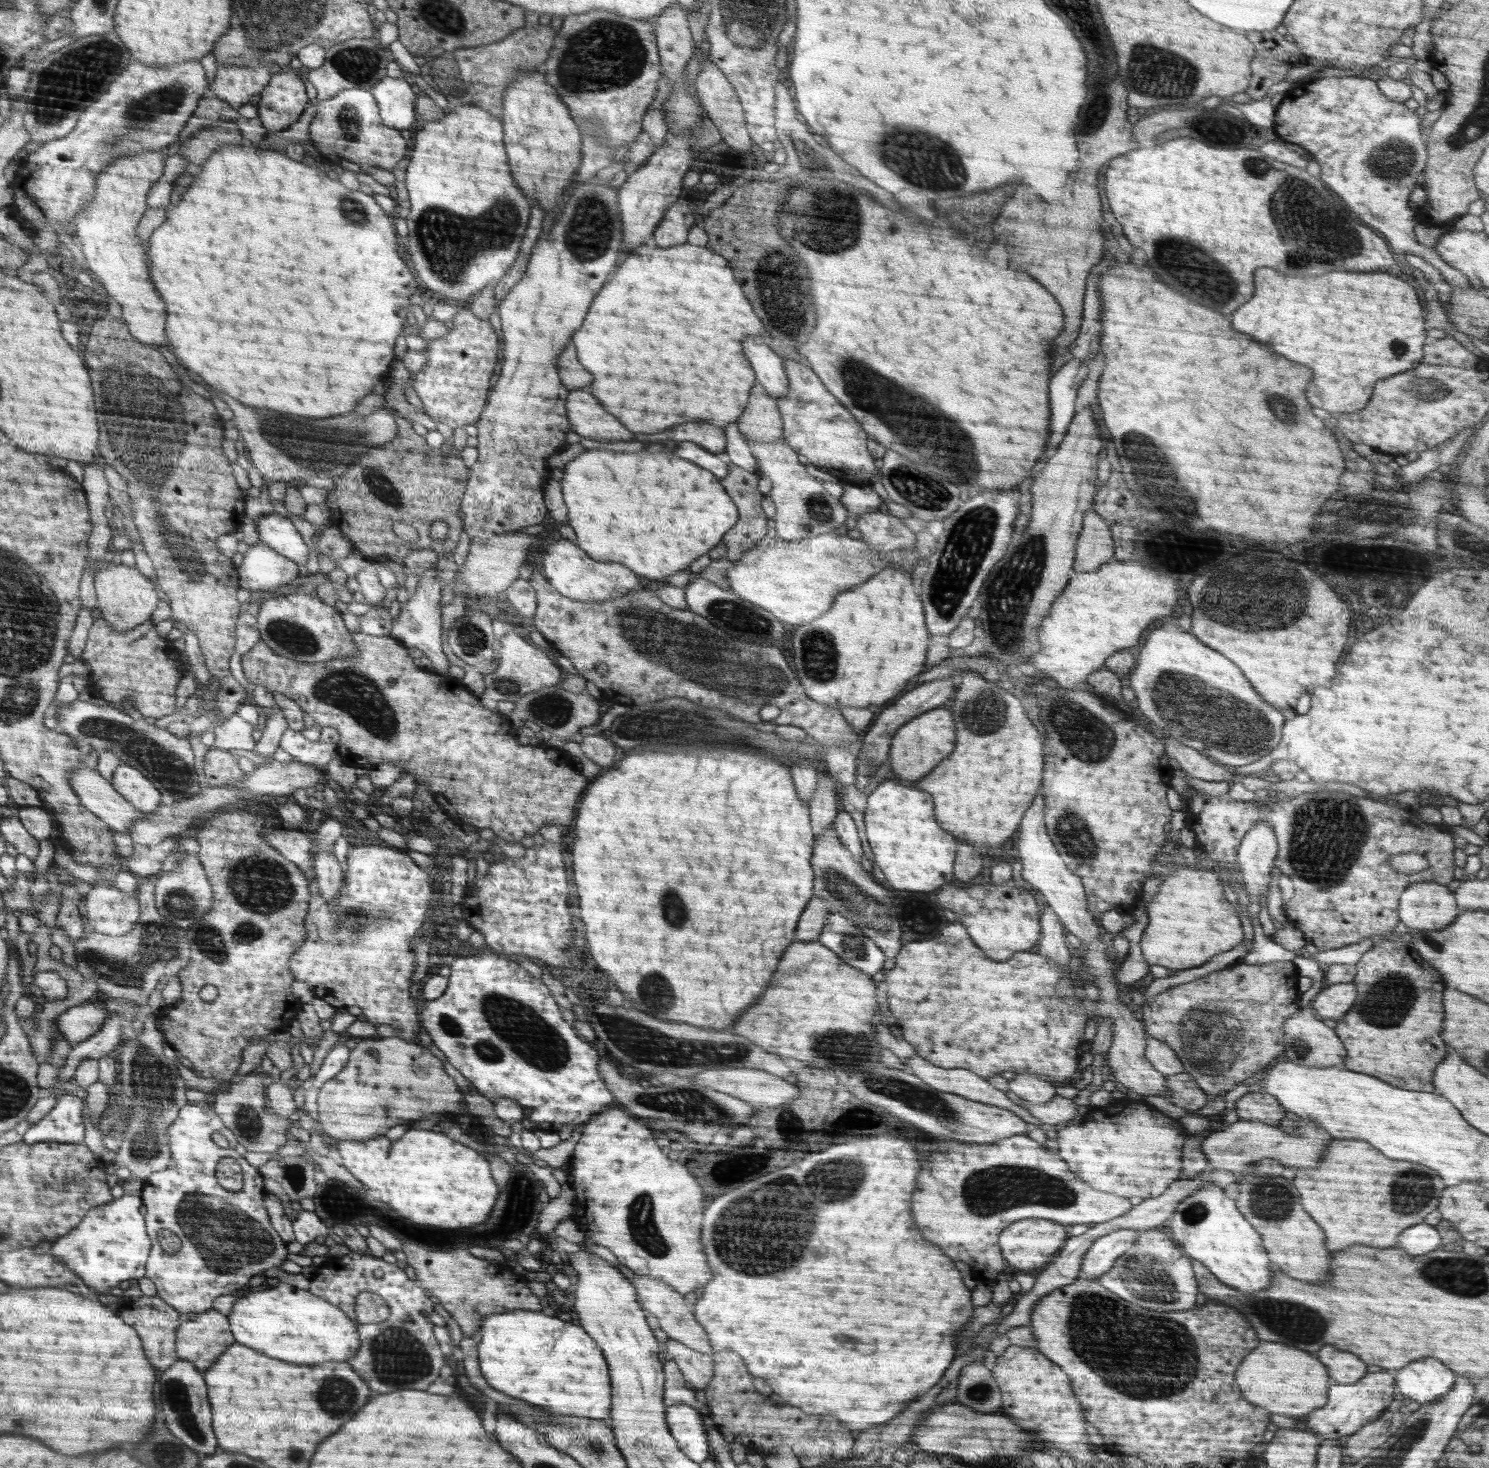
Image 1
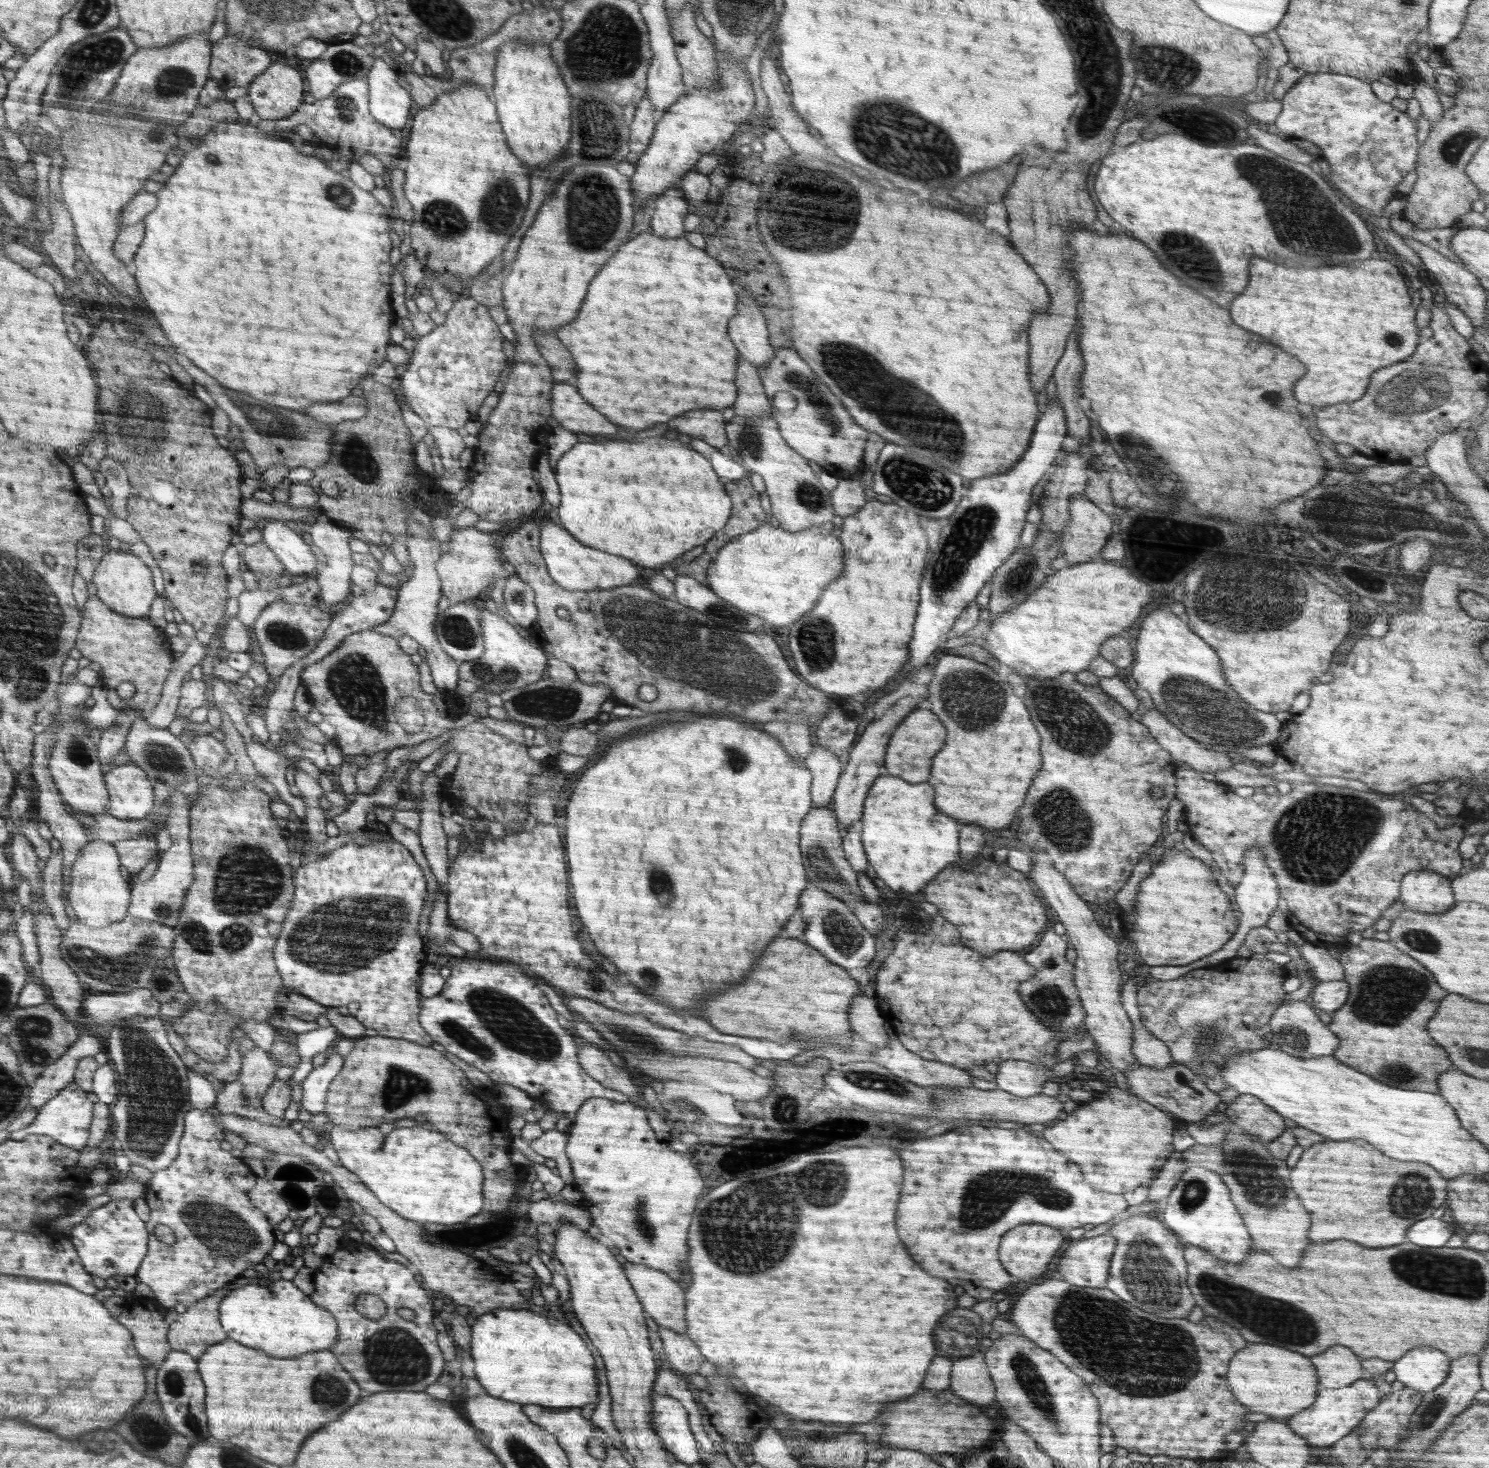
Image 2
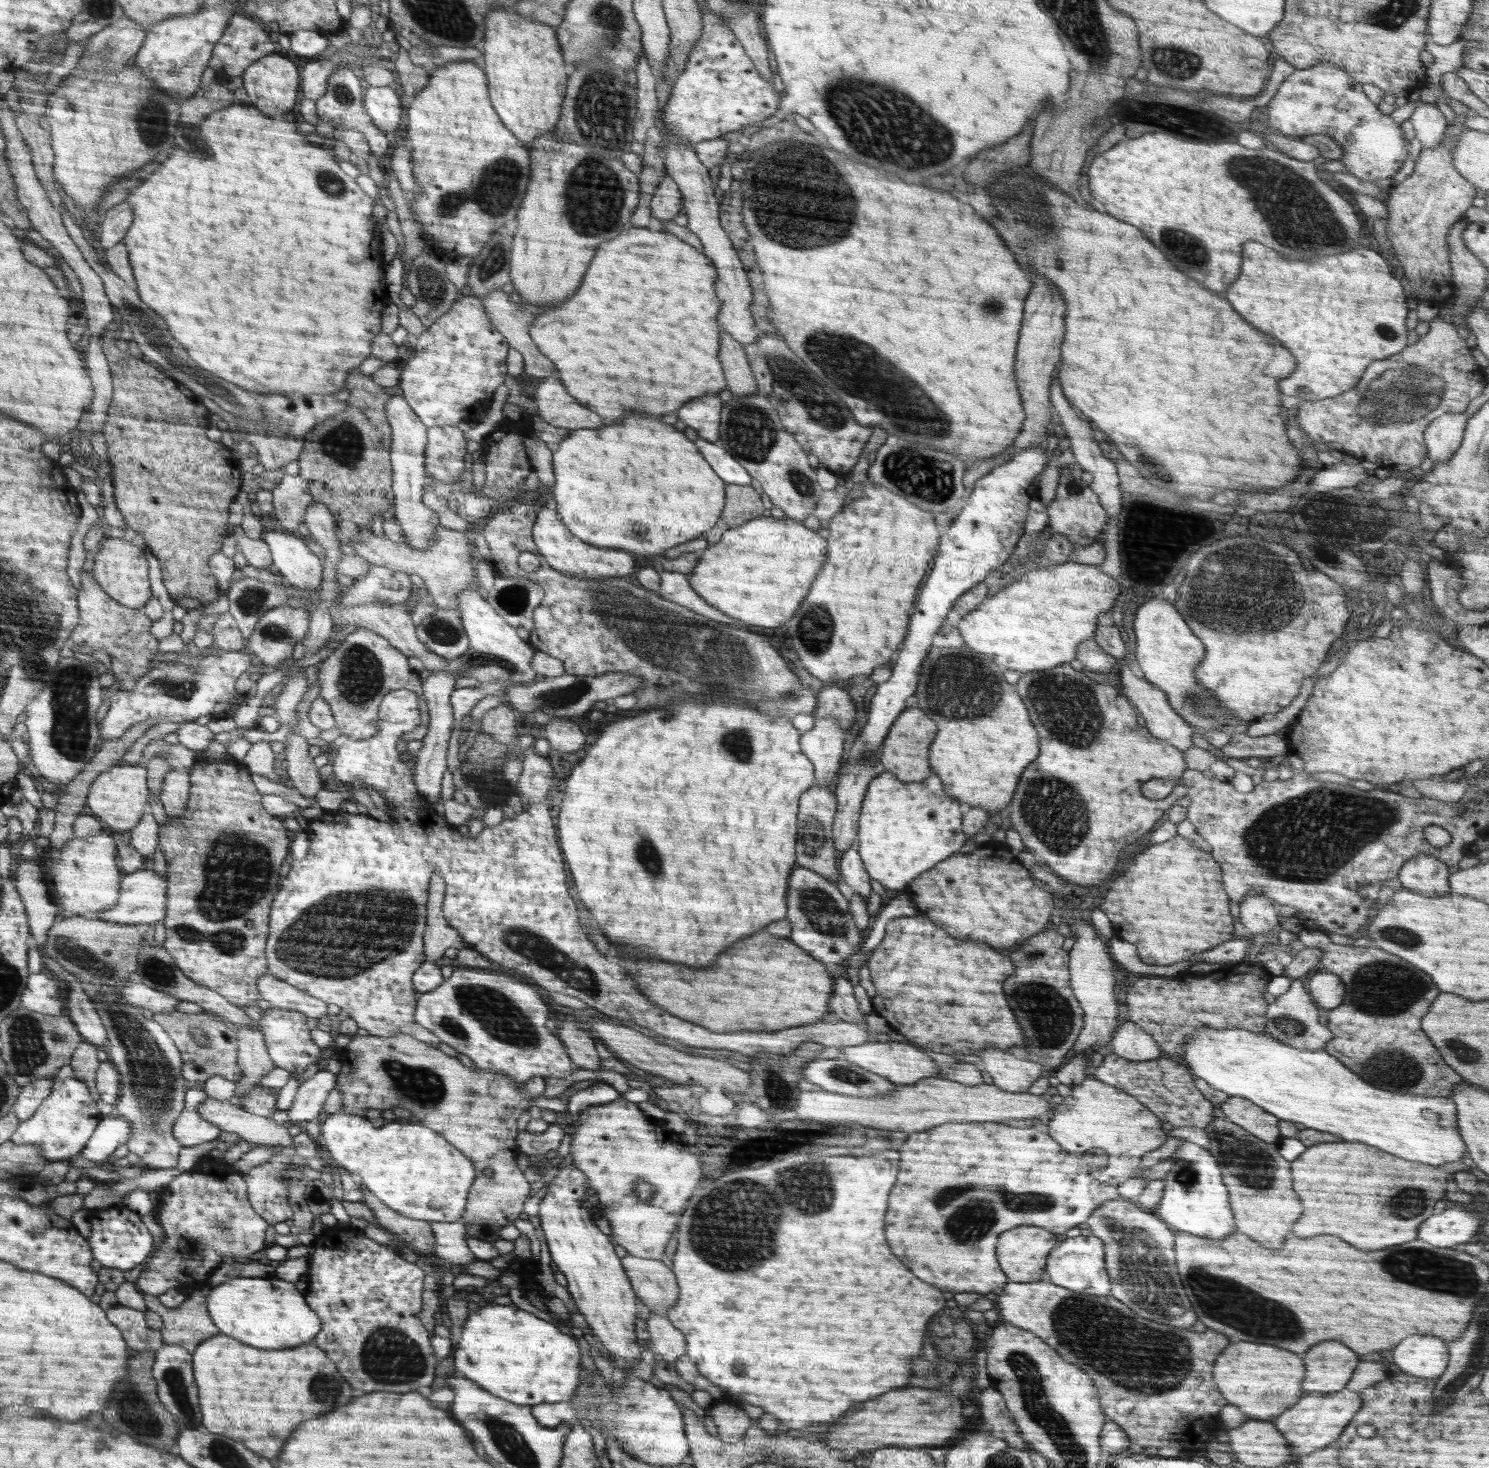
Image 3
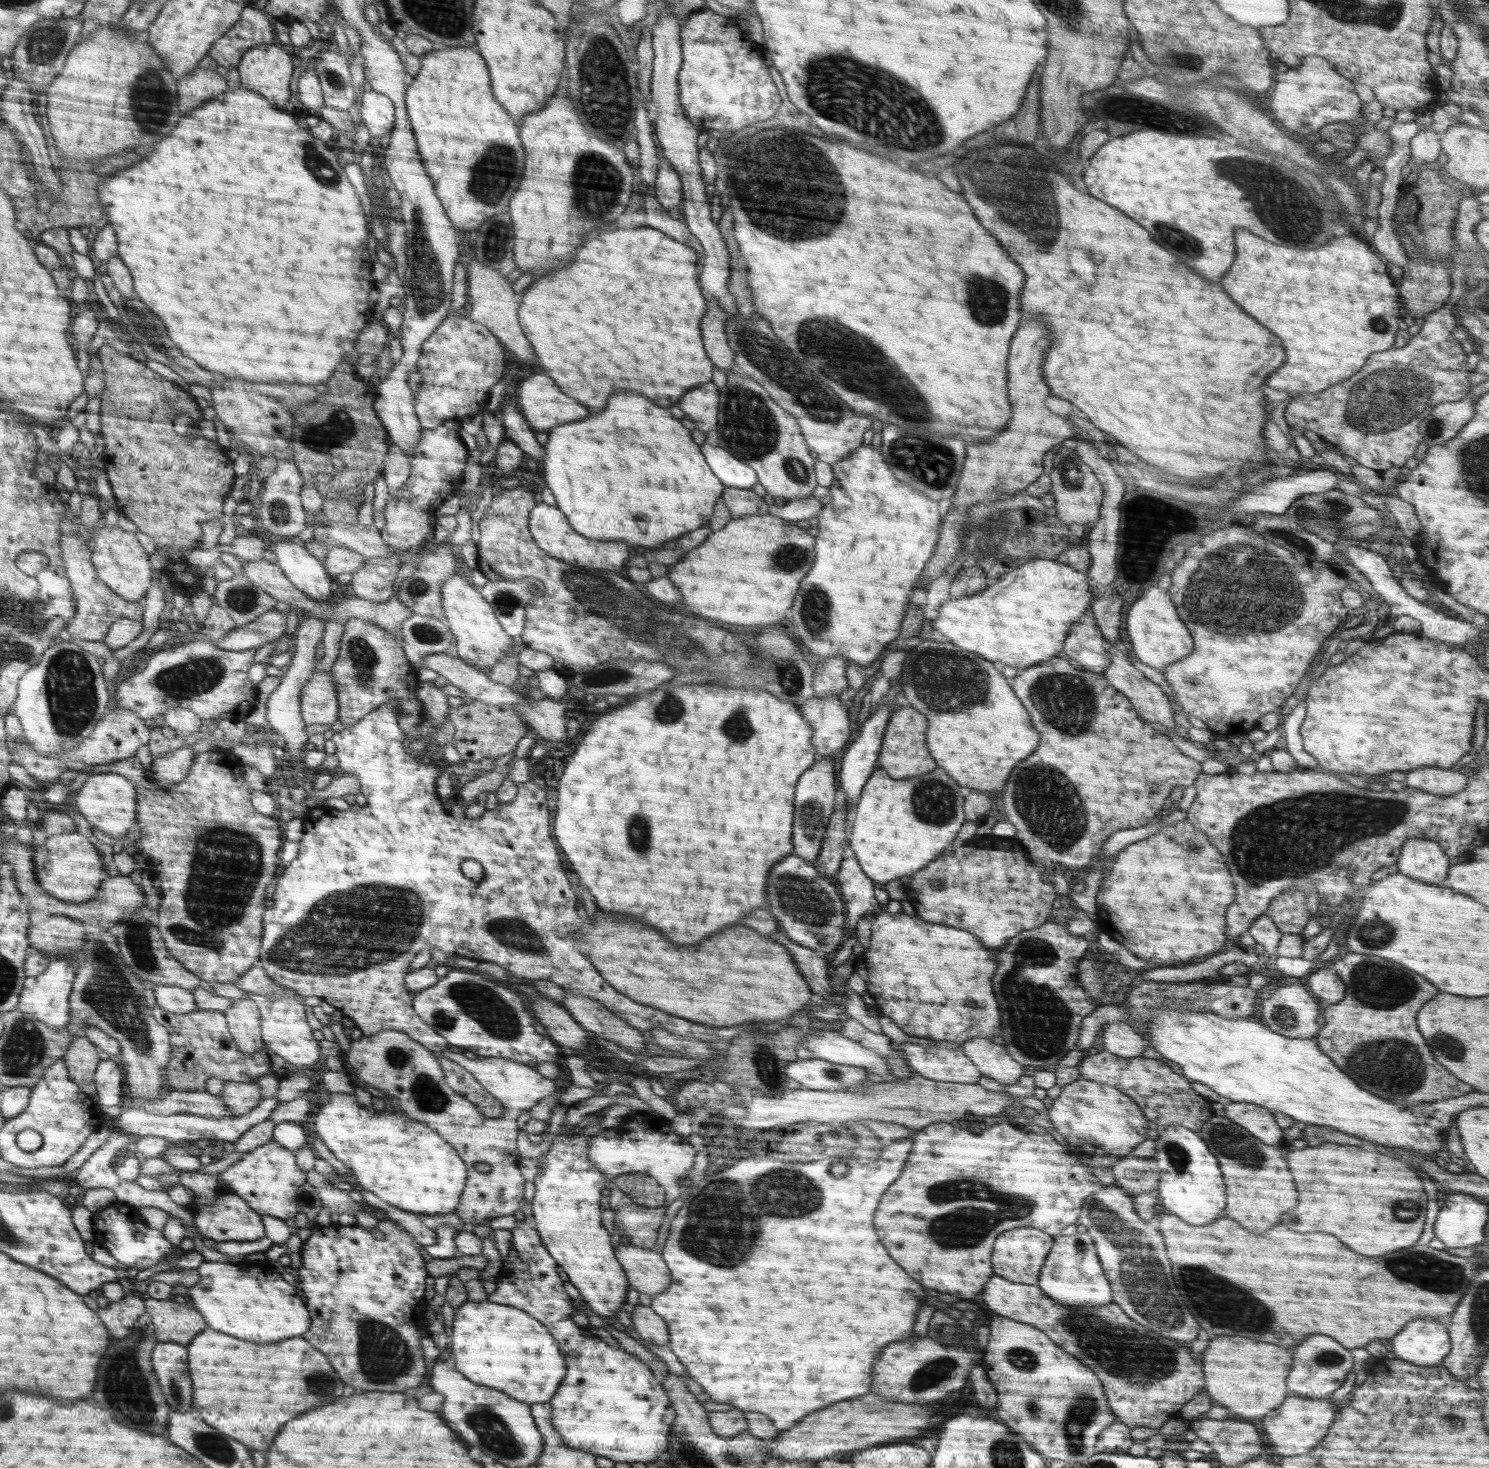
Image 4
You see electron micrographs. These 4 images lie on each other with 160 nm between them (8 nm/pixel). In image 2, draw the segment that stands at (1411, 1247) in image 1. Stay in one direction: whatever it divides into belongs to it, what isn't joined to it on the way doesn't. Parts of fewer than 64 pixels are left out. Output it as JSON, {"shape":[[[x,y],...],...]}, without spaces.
{"shape":[[[1426,1218],[1426,1220],[1410,1226],[1410,1230],[1406,1232],[1406,1240],[1416,1246],[1438,1248],[1450,1240],[1450,1236],[1452,1236],[1452,1227],[1450,1226],[1454,1227],[1454,1232],[1458,1232],[1459,1229],[1455,1224],[1447,1224],[1436,1218]]]}

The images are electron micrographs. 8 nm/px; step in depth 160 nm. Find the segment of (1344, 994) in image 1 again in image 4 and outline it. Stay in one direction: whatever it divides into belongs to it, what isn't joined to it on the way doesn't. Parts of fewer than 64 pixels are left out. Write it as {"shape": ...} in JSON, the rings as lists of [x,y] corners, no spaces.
{"shape":[[[1333,968],[1316,969],[1311,972],[1306,987],[1318,999],[1332,1005],[1344,998],[1346,986]]]}

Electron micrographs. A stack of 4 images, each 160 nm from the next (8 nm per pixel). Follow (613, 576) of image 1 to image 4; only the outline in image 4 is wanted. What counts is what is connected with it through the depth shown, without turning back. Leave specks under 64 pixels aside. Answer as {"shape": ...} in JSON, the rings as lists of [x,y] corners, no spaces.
{"shape":[[[541,500],[530,513],[530,530],[533,539],[546,554],[586,568],[617,573],[626,566],[628,554],[630,554],[630,548],[626,542],[598,542],[593,538],[588,540],[585,535],[576,534],[576,531],[570,528],[570,524],[566,522],[566,516],[558,508],[554,508],[554,506]]]}

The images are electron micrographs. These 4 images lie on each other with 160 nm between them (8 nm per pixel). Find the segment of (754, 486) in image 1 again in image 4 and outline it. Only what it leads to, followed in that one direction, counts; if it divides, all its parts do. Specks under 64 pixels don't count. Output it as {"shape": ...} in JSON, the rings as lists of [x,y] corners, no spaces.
{"shape":[[[725,487],[725,489],[726,494],[723,494],[722,498],[732,519],[770,514],[770,502],[766,502],[766,498],[754,493],[752,489],[734,487]]]}

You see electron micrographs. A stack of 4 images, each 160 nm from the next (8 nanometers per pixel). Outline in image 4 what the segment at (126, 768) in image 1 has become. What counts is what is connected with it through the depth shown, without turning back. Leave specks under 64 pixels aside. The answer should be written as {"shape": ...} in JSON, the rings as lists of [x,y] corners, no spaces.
{"shape":[[[98,773],[90,775],[82,788],[71,796],[71,805],[78,810],[92,828],[118,839],[136,824],[137,789],[132,781],[117,773]]]}

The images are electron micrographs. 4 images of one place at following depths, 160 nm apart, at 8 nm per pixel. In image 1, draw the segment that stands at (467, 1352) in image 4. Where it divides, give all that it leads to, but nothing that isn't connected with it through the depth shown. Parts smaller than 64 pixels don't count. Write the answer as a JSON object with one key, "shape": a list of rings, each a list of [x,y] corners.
{"shape":[[[518,1310],[518,1312],[503,1312],[491,1314],[482,1321],[482,1340],[478,1345],[478,1358],[480,1358],[480,1370],[488,1384],[508,1396],[526,1400],[530,1404],[548,1406],[552,1408],[552,1414],[570,1414],[570,1416],[584,1416],[602,1420],[609,1418],[610,1400],[610,1376],[606,1360],[602,1356],[602,1350],[598,1343],[594,1342],[584,1328],[576,1324],[564,1324],[560,1318],[552,1318],[542,1314],[542,1311],[530,1312],[530,1310]]]}

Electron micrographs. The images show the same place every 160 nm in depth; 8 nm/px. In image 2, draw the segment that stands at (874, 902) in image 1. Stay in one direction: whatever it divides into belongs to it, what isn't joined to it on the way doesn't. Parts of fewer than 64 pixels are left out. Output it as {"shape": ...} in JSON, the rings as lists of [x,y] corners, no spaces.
{"shape":[[[813,806],[806,814],[806,822],[802,822],[802,854],[806,854],[806,870],[810,870],[812,884],[820,886],[822,890],[836,895],[850,905],[856,918],[872,935],[877,936],[883,928],[888,916],[880,908],[880,903],[867,903],[862,889],[857,881],[856,871],[845,857],[842,848],[843,829],[837,822],[837,817],[828,806]]]}

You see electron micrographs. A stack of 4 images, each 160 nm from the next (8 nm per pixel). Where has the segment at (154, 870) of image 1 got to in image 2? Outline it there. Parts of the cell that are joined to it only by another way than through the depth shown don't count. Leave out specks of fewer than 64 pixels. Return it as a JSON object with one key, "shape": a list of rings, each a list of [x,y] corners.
{"shape":[[[142,836],[113,843],[121,853],[122,866],[136,875],[154,858],[160,857],[157,841],[154,837]]]}

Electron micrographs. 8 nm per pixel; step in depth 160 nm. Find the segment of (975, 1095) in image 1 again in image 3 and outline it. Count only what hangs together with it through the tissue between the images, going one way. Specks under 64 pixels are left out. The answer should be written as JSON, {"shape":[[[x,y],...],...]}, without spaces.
{"shape":[[[880,1039],[873,1043],[864,1042],[858,1046],[847,1046],[842,1050],[848,1062],[853,1062],[866,1070],[870,1070],[870,1072],[874,1072],[874,1074],[879,1074],[894,1085],[912,1085],[923,1079],[938,1077],[941,1073],[939,1066],[927,1053],[909,1043],[896,1040],[891,1043]]]}

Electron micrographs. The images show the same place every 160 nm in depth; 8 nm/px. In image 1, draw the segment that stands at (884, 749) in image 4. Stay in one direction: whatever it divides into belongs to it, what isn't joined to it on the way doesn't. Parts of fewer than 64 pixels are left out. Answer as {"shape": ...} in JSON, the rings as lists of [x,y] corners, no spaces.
{"shape":[[[934,708],[906,726],[902,726],[894,738],[892,738],[892,748],[890,748],[891,771],[898,776],[899,782],[904,780],[918,780],[926,776],[938,762],[948,758],[954,750],[956,744],[956,726],[952,720],[952,714],[947,708]]]}

